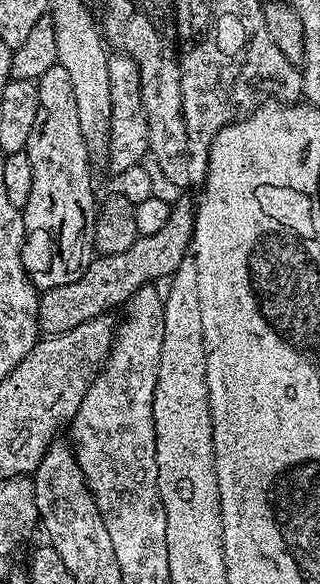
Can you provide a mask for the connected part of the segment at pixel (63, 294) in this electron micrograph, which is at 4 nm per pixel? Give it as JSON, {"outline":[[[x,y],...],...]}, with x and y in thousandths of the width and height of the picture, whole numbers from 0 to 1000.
{"outline":[[[566,336],[531,354],[531,375],[500,397],[475,397],[475,404],[434,404],[413,425],[388,425],[388,432],[325,435],[297,440],[294,447],[263,459],[263,473],[250,479],[225,479],[225,486],[188,486],[188,493],[128,498],[119,512],[119,557],[134,574],[184,572],[238,562],[238,555],[263,555],[275,548],[306,545],[356,529],[391,526],[406,509],[441,493],[491,485],[491,476],[528,478],[563,459],[563,445],[588,432],[588,418],[606,396],[606,363],[613,346],[603,337]]]}

